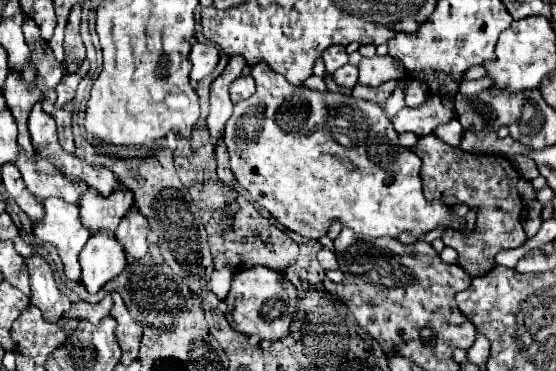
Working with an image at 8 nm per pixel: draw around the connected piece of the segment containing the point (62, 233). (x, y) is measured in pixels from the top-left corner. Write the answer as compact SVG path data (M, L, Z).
M58 197L44 199L42 205L44 217L34 223L34 235L42 241L54 243L62 257L66 277L70 281L80 281L78 255L90 237L88 229L80 221L80 209L78 205Z

